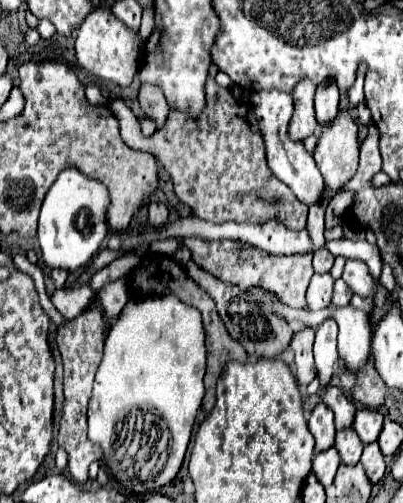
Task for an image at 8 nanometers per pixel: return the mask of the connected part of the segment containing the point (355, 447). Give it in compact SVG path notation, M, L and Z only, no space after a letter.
M347 428L347 430L337 432L335 448L337 448L343 464L357 464L361 458L361 452L363 452L363 442L359 440L359 436L353 428Z

